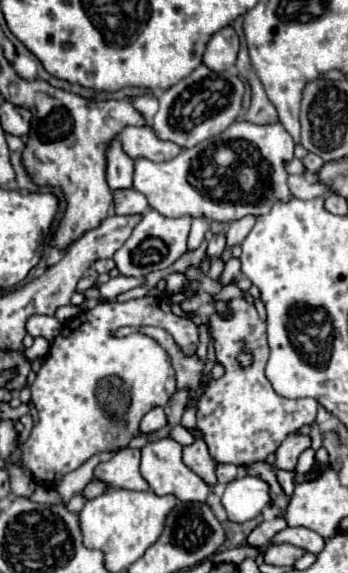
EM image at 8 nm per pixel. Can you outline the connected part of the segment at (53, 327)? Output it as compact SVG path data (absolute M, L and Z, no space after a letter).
M32 315L28 321L26 321L26 329L32 337L46 337L48 341L52 341L60 329L62 329L62 323L56 319L56 317L48 317L48 315Z

